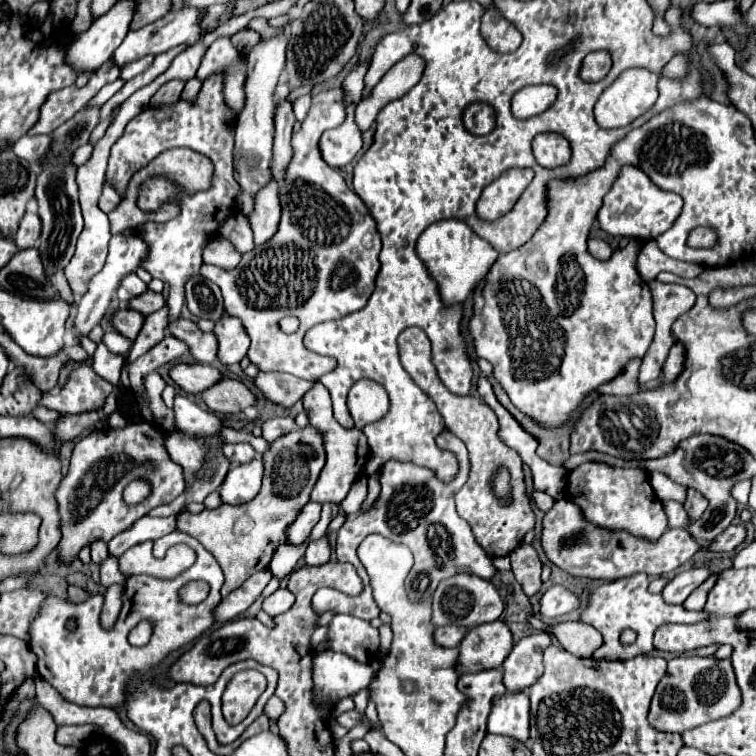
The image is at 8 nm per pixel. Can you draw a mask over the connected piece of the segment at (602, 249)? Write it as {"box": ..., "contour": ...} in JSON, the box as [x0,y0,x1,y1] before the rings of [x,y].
{"box":[588,237,613,261],"contour":[[[598,237],[588,239],[588,251],[590,251],[592,257],[596,257],[600,261],[608,260],[613,253],[610,245],[604,239],[598,239]]]}

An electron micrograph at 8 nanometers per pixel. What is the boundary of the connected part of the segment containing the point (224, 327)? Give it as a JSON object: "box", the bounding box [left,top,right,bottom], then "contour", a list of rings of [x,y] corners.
{"box":[214,313,250,365],"contour":[[[224,313],[222,319],[214,327],[214,333],[218,337],[218,345],[220,345],[218,359],[222,363],[232,365],[232,363],[238,363],[246,355],[250,347],[250,337],[238,317]]]}

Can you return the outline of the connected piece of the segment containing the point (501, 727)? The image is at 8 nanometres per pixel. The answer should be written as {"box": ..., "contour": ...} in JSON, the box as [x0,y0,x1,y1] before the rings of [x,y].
{"box":[486,691,528,741],"contour":[[[528,691],[520,693],[504,693],[494,697],[490,715],[486,721],[486,731],[496,735],[510,735],[520,741],[528,741]]]}

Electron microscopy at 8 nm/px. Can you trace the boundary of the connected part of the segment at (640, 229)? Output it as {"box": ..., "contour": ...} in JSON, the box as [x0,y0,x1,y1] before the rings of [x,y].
{"box":[598,167,682,239],"contour":[[[624,167],[620,171],[620,177],[604,197],[604,203],[598,211],[598,221],[600,229],[614,237],[656,239],[660,233],[670,229],[670,225],[680,215],[680,209],[682,209],[682,199],[676,193],[660,189],[638,167]]]}

